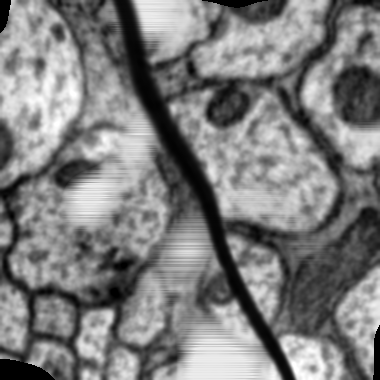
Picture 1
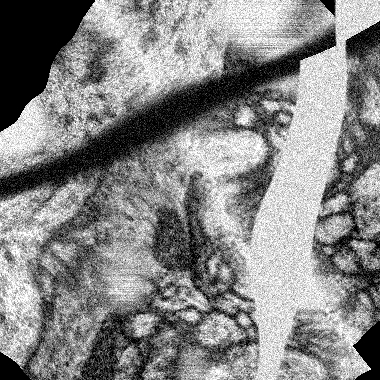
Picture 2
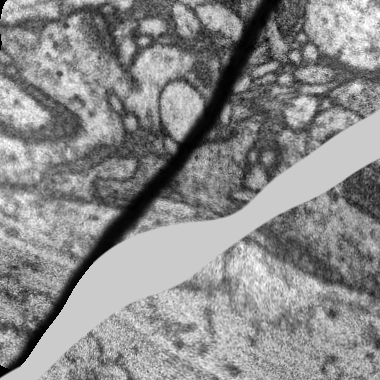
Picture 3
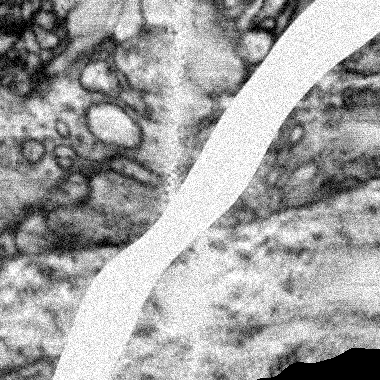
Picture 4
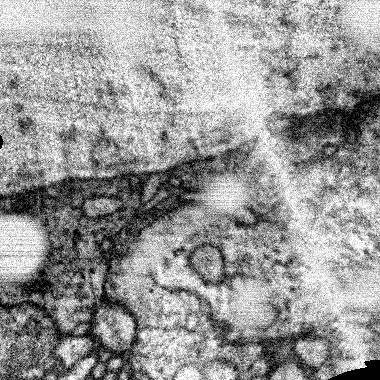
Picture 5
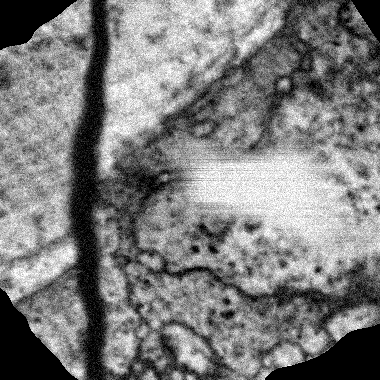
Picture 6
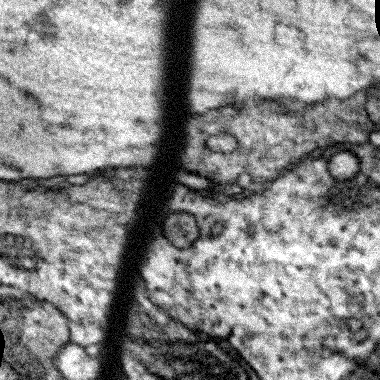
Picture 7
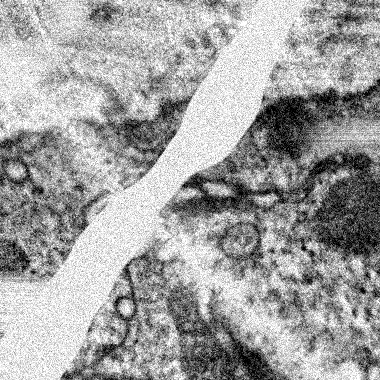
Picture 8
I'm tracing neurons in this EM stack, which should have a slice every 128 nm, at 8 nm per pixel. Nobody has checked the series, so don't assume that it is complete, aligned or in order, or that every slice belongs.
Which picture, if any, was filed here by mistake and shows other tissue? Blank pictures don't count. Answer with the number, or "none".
1

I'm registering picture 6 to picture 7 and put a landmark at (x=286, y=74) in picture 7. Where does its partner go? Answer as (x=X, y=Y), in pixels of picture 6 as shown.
(x=221, y=39)

